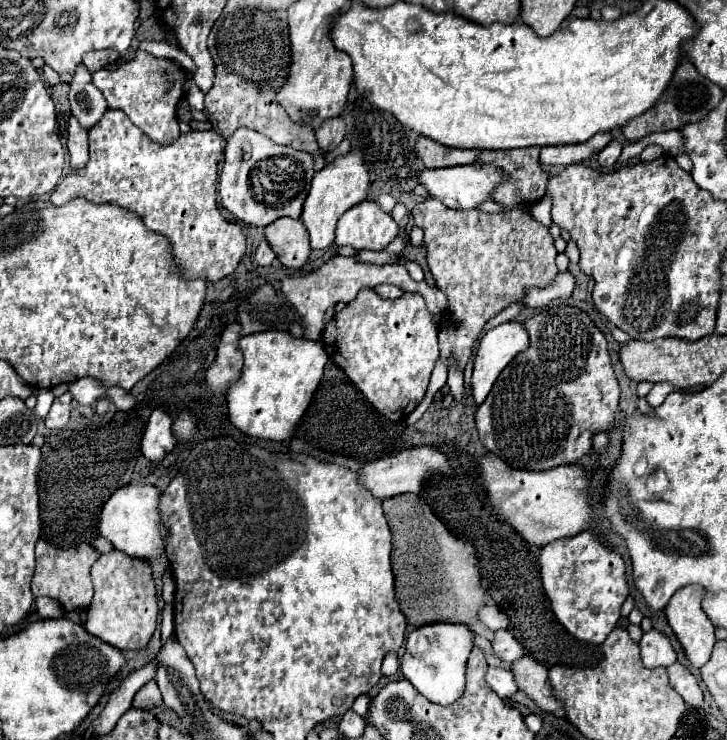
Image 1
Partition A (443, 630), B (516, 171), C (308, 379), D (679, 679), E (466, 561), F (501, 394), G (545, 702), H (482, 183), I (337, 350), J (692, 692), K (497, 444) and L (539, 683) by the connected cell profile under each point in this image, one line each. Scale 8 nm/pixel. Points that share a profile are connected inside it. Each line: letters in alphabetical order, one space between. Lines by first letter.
A
B
C
D J
E
F K
G L
H
I

